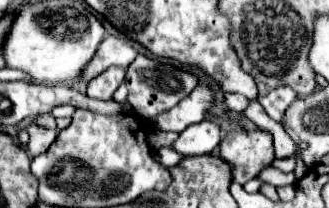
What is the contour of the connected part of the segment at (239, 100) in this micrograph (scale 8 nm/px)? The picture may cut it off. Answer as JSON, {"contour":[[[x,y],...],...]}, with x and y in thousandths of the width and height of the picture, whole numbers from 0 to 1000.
{"contour":[[[684,447],[684,476],[678,495],[690,505],[690,524],[702,534],[745,534],[751,524],[751,476],[739,457],[708,457],[708,447]]]}

